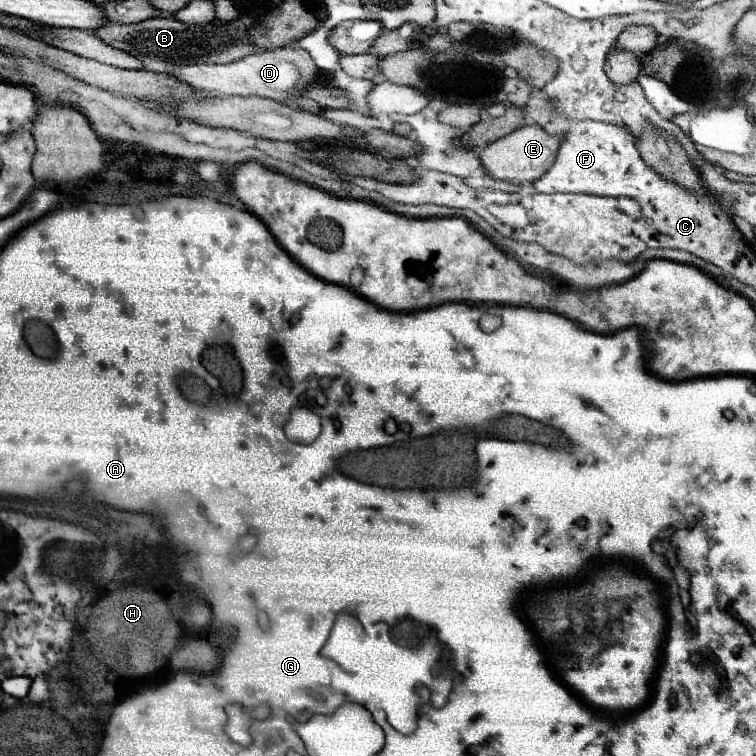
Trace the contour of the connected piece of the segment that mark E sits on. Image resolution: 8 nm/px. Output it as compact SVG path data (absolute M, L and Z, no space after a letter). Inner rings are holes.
M530 124L530 126L522 126L522 128L514 130L512 134L492 142L490 146L486 146L486 150L480 152L480 160L490 176L508 180L514 184L524 184L524 182L534 182L542 174L546 174L546 170L554 164L560 144L562 144L562 136L560 138L552 136L542 126Z

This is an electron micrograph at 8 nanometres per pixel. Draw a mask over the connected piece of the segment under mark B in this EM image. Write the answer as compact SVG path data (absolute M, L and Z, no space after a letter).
M160 16L152 18L140 24L104 24L96 36L100 36L106 44L124 50L136 58L148 58L148 60L162 60L172 62L178 66L188 64L230 64L236 60L242 60L244 56L256 52L258 48L250 40L250 26L246 26L242 20L222 22L212 20L210 24L184 24L176 20L174 16Z

